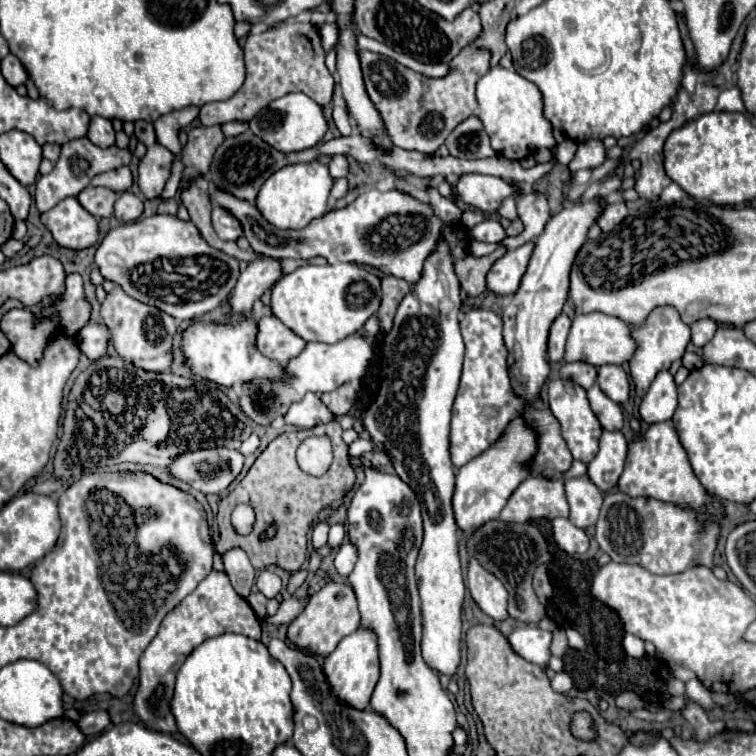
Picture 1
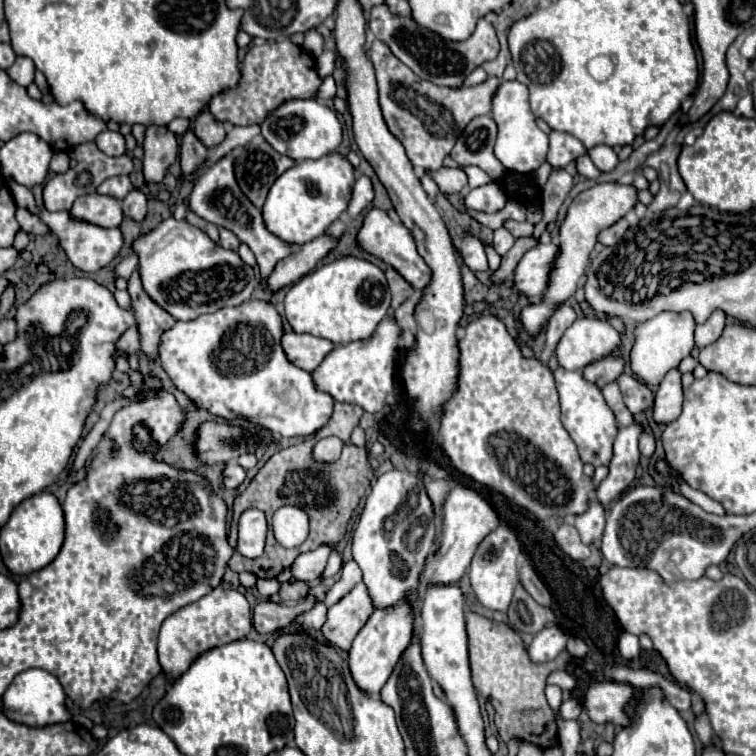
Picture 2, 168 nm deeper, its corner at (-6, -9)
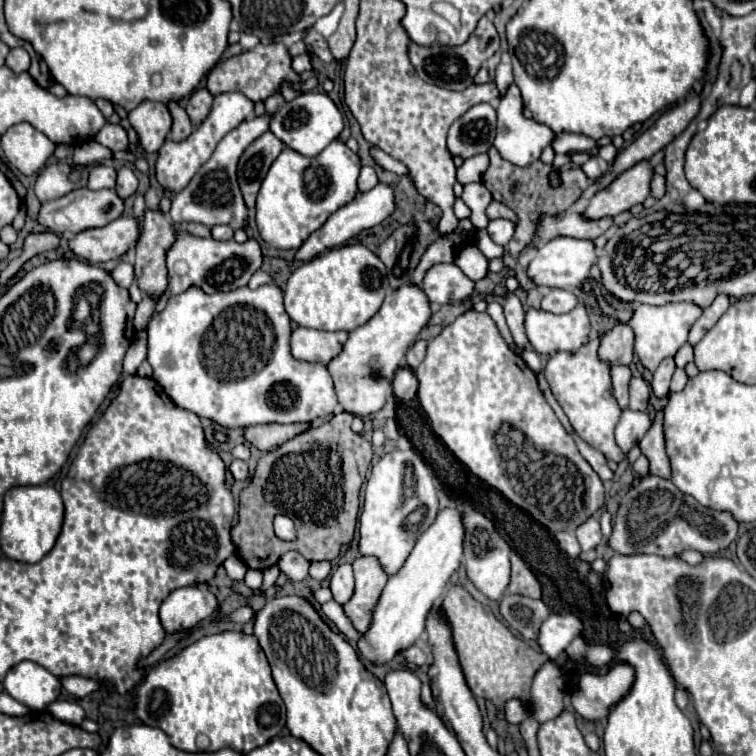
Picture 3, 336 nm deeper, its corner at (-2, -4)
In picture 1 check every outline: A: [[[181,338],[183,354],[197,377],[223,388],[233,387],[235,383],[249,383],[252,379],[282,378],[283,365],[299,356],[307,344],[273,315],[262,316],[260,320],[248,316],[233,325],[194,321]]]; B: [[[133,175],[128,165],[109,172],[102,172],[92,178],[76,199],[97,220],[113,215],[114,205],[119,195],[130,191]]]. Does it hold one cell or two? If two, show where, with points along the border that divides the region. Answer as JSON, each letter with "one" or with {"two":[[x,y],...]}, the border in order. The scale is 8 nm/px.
{"A":{"two":[[256,320],[255,346],[265,357],[275,360],[282,365]]},"B":{"two":[[90,185],[109,187],[118,195]]}}

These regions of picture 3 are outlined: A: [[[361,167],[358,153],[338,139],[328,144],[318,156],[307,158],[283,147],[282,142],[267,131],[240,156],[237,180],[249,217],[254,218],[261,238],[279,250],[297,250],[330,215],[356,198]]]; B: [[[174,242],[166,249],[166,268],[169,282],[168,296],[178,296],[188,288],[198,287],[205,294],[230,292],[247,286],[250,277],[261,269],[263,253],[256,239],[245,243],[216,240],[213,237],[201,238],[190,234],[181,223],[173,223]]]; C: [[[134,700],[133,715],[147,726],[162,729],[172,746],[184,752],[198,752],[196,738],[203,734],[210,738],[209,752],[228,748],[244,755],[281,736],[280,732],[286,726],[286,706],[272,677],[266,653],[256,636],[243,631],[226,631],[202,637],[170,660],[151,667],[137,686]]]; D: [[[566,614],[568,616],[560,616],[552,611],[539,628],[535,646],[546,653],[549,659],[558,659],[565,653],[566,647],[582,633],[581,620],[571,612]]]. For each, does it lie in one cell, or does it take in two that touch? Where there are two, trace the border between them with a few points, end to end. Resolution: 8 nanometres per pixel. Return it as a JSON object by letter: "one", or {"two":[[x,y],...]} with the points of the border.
{"A":{"two":[[283,147],[273,160],[261,182],[255,199],[254,217]]},"B":"one","C":"one","D":"one"}

